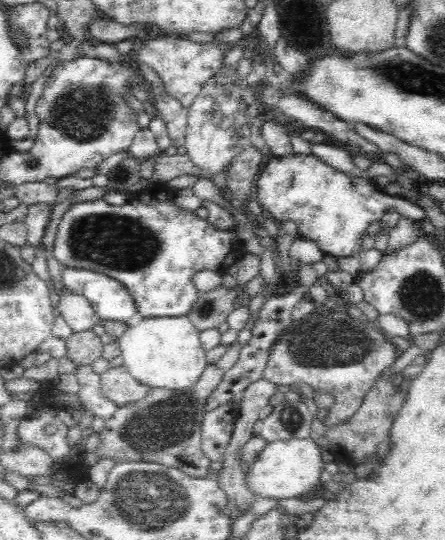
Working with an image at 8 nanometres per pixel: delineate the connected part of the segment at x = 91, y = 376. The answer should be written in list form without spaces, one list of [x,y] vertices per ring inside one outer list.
[[[92,365],[74,368],[77,375],[78,391],[76,391],[82,409],[88,410],[93,415],[108,419],[116,405],[106,403],[101,392],[101,375],[94,372]]]

